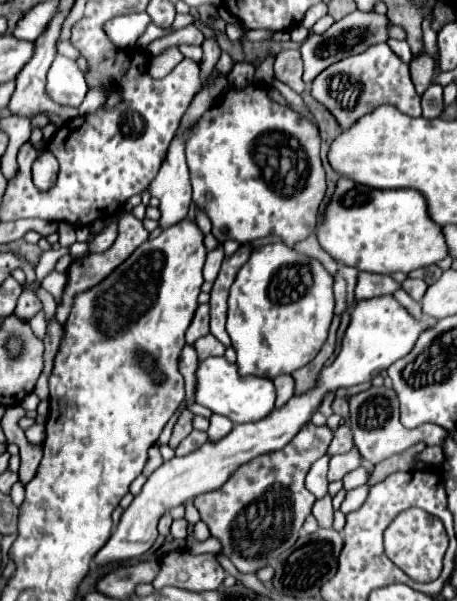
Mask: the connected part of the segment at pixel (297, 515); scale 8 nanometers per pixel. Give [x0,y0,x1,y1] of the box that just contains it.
[195,424,333,574]

